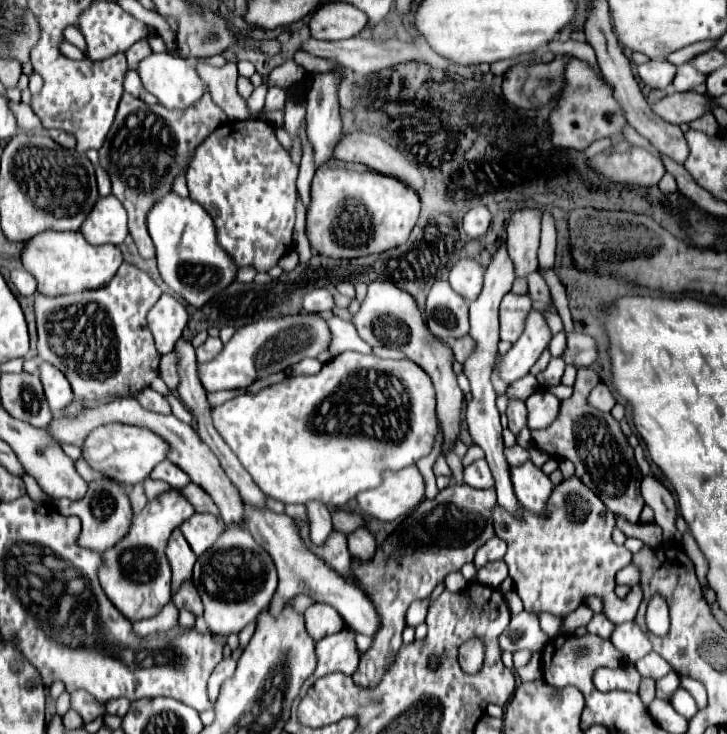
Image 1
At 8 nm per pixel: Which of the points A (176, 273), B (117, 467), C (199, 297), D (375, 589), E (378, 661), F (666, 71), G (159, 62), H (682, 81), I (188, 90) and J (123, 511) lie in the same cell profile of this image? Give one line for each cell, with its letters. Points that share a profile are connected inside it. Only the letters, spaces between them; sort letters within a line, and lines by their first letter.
A C
B
D E
F
G I
H
J

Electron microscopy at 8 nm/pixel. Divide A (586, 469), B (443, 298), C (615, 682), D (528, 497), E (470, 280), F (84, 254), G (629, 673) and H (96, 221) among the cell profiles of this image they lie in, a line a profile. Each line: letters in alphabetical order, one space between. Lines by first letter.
A
B
C G
D
E
F
H

